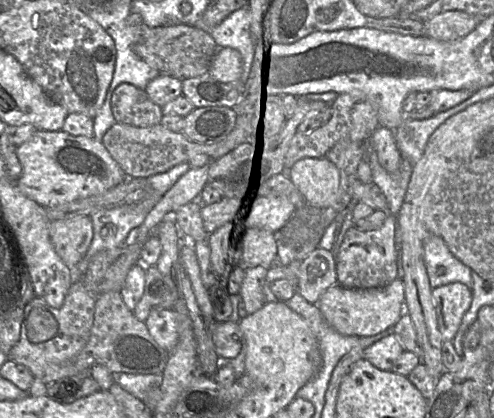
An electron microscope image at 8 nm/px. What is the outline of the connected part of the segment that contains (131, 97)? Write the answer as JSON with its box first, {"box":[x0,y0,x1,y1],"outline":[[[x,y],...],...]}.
{"box":[111,83,162,127],"outline":[[[121,83],[113,91],[111,110],[114,119],[136,127],[150,127],[160,123],[162,109],[153,103],[144,90]]]}

